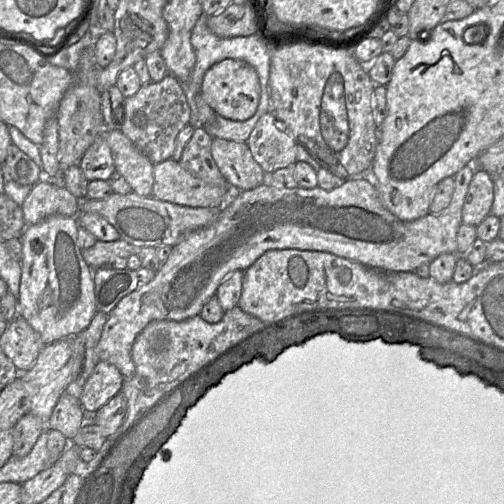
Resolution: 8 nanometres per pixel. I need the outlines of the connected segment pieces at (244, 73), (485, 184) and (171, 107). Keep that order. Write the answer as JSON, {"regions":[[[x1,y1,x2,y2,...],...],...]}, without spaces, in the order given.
{"regions":[[[224,59,207,70,200,91,201,96,217,115,232,121,245,121,257,110,261,87,253,66,242,60]],[[476,169,465,196,462,223,478,226,491,214,493,200,493,177,483,169]],[[167,74,159,82,150,82,131,97,124,98,121,132,153,163,157,164,171,159,175,150,175,140,191,117,181,83]]]}

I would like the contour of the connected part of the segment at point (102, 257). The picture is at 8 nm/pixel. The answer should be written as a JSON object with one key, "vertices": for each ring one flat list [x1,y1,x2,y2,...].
{"vertices":[[122,239,111,242,97,240,92,247,82,249,83,259,92,270,125,269,128,258,133,254,138,255,138,248]]}

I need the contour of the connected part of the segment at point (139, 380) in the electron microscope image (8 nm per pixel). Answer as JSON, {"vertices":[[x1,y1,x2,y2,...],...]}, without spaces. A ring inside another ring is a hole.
{"vertices":[[235,306,225,311,217,323,208,323,196,315,183,321,151,321,136,337,132,346,135,374,126,378,121,392,127,399,127,414,115,431,116,439,122,435,166,391,181,382,189,374,266,325,255,316]]}

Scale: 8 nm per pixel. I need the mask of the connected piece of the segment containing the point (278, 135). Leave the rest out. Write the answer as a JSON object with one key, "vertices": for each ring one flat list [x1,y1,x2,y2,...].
{"vertices":[[268,111,259,118,247,145,254,160,266,173,297,162,295,140,290,133,281,129,273,112]]}

